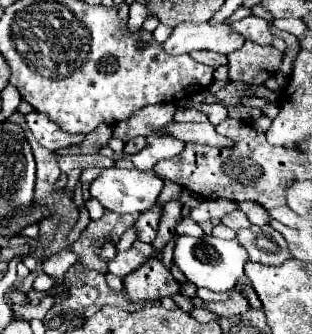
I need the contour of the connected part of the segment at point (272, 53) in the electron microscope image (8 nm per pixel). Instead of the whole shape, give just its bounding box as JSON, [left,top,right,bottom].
[229,40,283,84]

